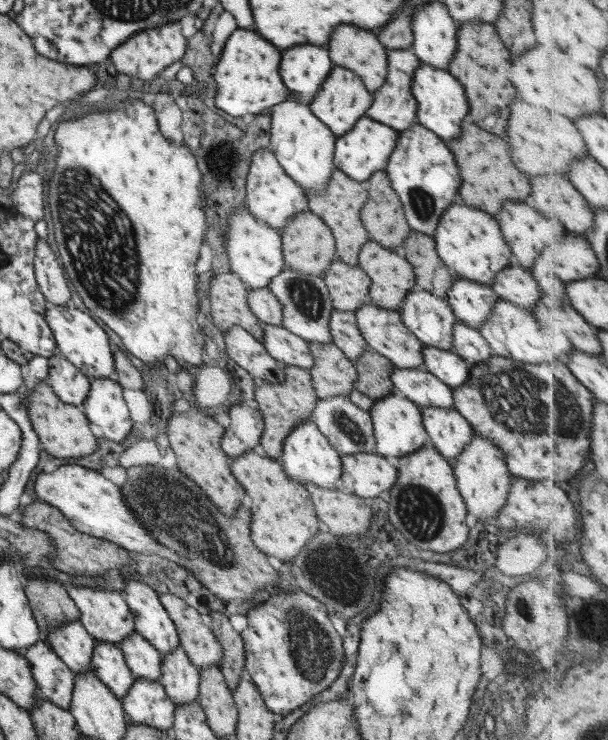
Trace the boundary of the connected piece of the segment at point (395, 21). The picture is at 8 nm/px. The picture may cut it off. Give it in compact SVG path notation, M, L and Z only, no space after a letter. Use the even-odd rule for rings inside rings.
M403 8L397 10L397 12L391 16L391 20L383 28L379 28L379 32L377 32L378 41L386 49L410 50L413 42L413 33L411 33L411 28L409 28L410 10L409 8Z

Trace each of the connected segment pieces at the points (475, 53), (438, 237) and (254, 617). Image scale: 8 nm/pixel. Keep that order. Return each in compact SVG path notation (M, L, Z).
M479 20L457 27L456 39L455 54L447 71L464 88L469 107L467 119L481 130L487 130L495 136L505 136L509 102L513 102L515 98L515 88L507 80L507 68L511 66L511 56L507 48L501 44L494 26Z
M457 204L447 206L447 210L443 210L443 214L439 216L431 238L441 262L456 277L465 278L465 280L490 286L495 274L513 263L511 252L505 246L505 240L501 238L497 222L489 214L475 208L457 206Z
M281 590L279 594L269 594L267 602L252 607L245 614L247 628L240 632L245 651L244 674L256 686L265 706L278 716L293 712L303 702L329 688L339 674L339 668L343 664L343 645L325 609L325 605L308 594Z

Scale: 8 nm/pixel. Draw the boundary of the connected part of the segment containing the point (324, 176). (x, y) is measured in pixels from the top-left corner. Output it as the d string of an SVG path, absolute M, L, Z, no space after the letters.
M297 94L289 96L269 108L270 124L270 148L279 166L285 174L303 189L323 192L329 182L329 174L333 170L332 165L335 136L318 118L315 118L307 104L297 102Z

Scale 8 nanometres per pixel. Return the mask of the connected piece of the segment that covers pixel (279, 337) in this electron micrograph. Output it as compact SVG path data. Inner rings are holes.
M264 325L261 342L265 351L281 366L305 370L313 367L308 344L281 326Z

